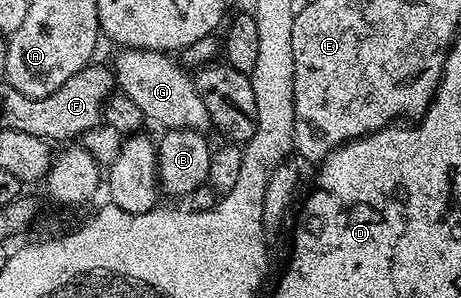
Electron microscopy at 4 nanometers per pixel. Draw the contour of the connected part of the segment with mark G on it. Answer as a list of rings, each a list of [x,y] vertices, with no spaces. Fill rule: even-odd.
[[[121,48],[118,53],[111,61],[116,87],[120,95],[131,98],[143,110],[150,125],[158,124],[161,130],[189,128],[202,133],[210,127],[207,106],[203,106],[203,98],[193,85],[193,76],[172,55],[132,48]]]

